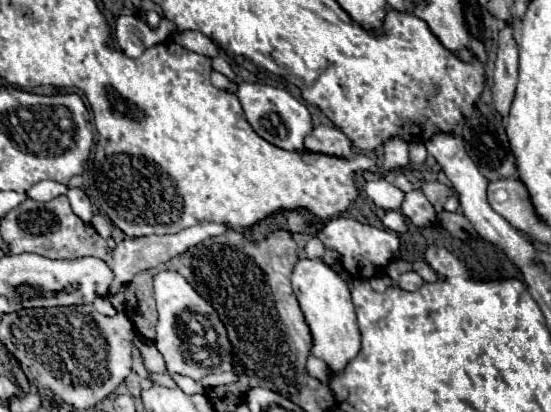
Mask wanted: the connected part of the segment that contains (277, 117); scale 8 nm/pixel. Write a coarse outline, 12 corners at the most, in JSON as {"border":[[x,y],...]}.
{"border":[[241,83],[245,117],[265,141],[303,151],[303,103],[279,87]]}

